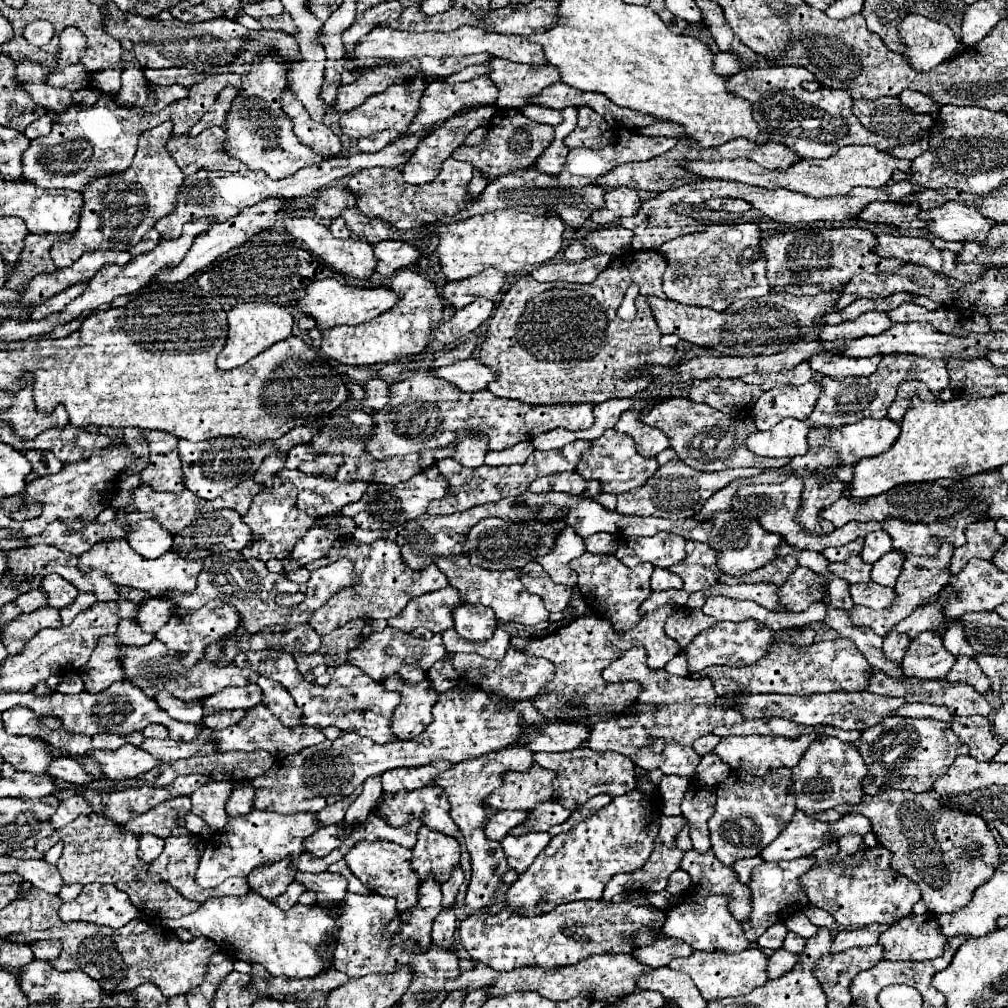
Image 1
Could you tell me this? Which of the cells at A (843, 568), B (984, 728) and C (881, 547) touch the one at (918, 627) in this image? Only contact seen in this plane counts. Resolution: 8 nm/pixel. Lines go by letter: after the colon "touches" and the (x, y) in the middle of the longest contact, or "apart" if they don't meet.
A: apart
B: apart
C: apart

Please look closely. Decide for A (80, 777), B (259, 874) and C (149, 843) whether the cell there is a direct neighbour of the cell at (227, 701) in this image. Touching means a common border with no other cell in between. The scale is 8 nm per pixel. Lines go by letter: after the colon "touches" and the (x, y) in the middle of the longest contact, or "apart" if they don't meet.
A: apart
B: apart
C: apart

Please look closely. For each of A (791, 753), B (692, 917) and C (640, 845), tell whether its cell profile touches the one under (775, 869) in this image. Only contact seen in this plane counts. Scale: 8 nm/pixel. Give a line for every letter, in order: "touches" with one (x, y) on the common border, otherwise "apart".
A: apart
B: touches (744, 933)
C: apart

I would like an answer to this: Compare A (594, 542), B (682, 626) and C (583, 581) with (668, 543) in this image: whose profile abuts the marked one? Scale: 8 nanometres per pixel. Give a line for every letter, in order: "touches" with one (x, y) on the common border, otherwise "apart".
A: touches (617, 545)
B: apart
C: touches (633, 566)

